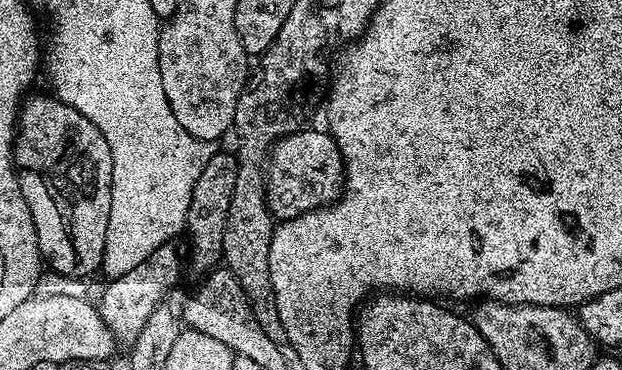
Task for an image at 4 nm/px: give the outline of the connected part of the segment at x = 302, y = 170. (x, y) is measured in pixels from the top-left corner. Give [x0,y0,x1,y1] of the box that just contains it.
[265,127,345,222]

